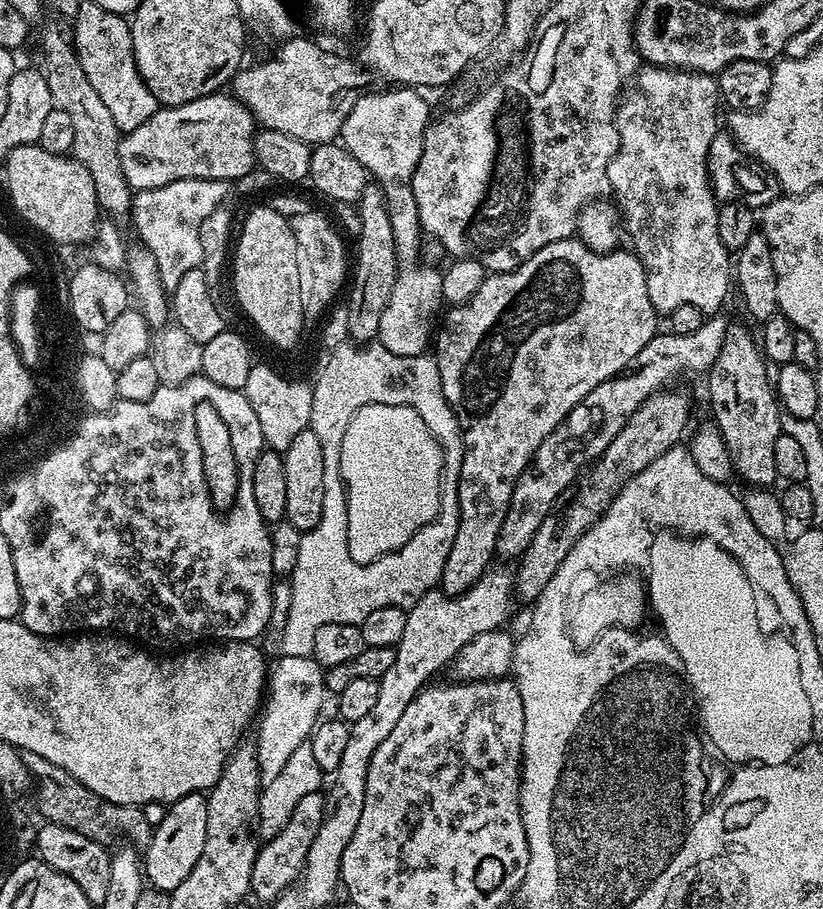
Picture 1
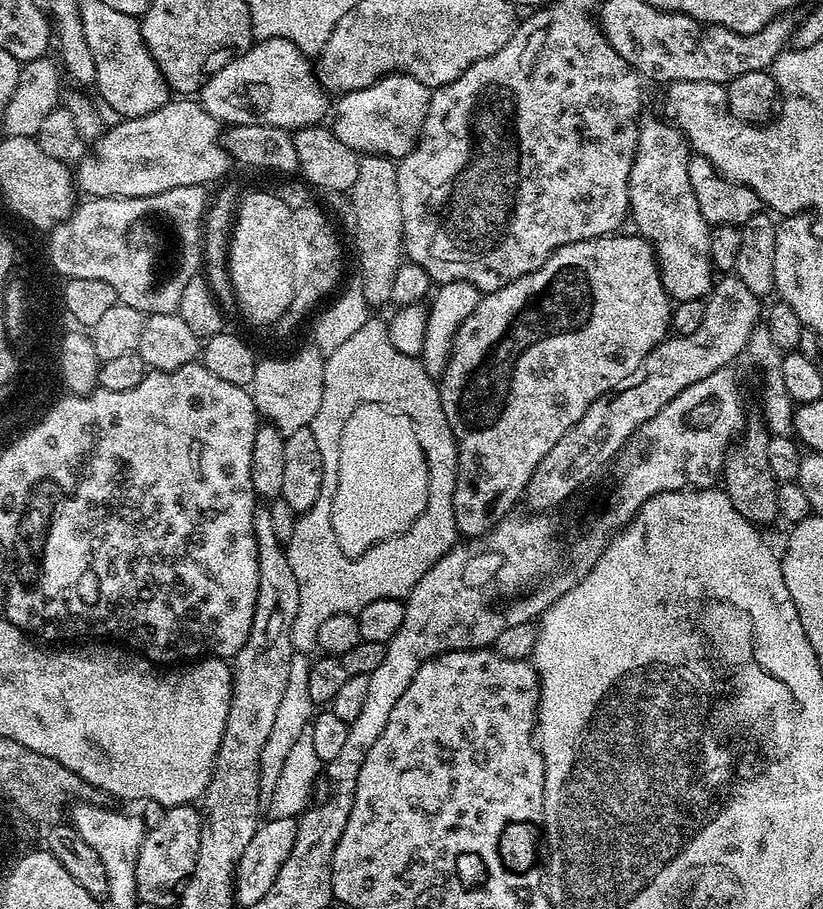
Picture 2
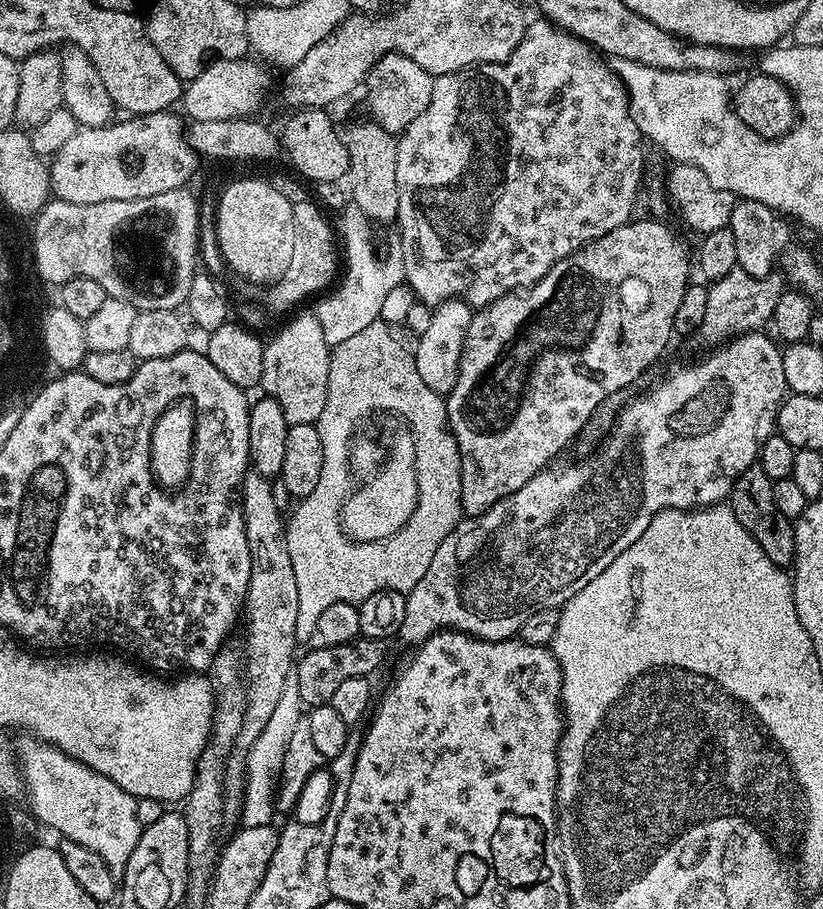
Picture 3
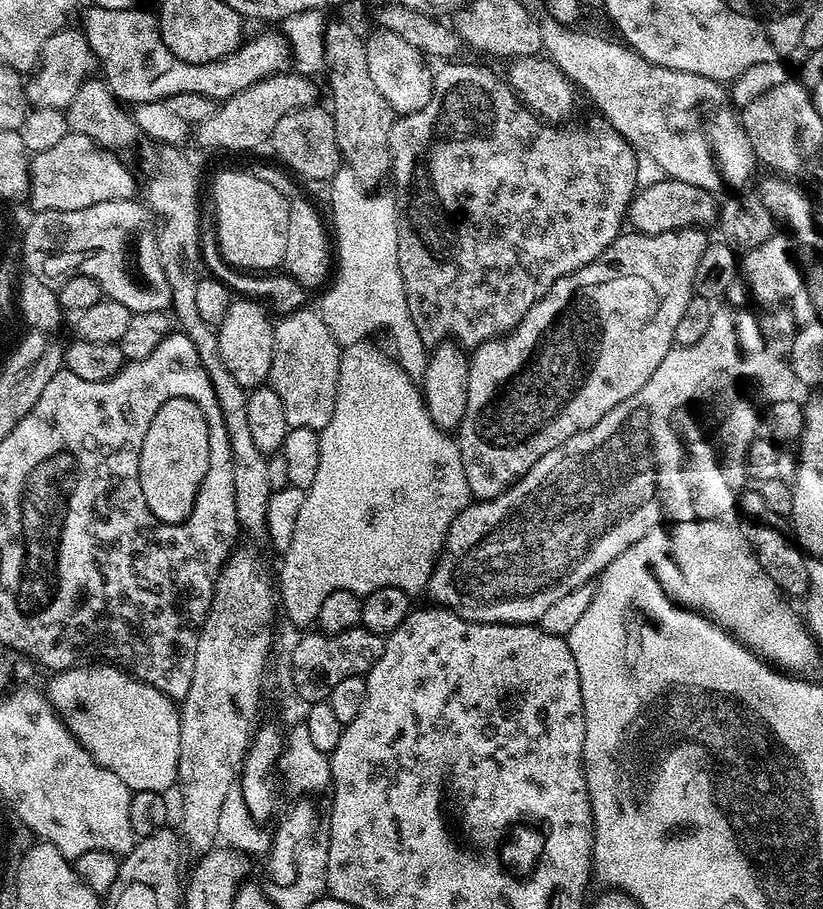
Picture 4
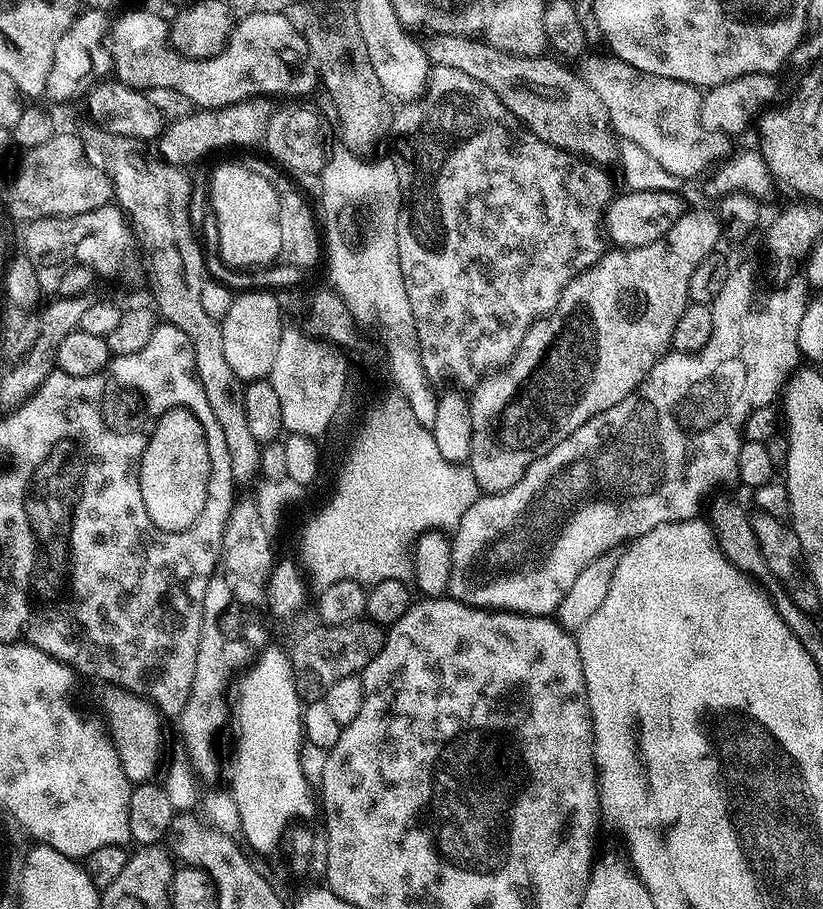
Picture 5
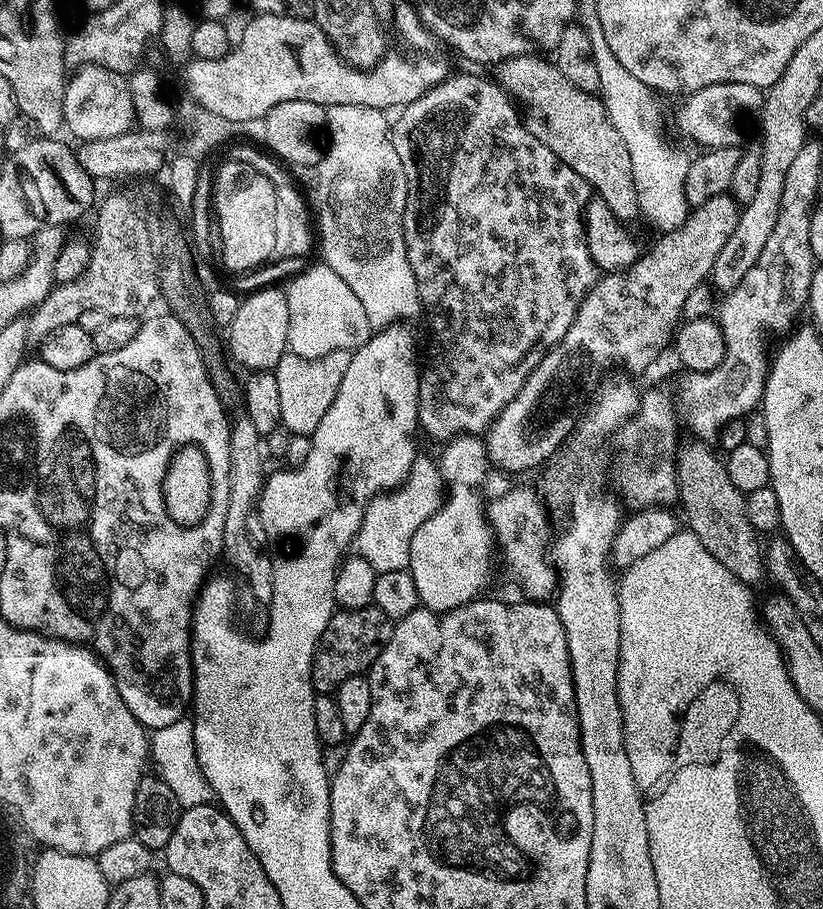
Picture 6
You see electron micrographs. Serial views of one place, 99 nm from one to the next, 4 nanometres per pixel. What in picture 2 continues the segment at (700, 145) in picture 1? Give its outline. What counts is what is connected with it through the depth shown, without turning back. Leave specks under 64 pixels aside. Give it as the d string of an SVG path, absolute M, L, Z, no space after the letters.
M644 118L639 121L640 133L638 134L638 146L634 154L634 166L630 170L630 182L628 183L630 220L631 223L636 223L635 231L643 236L644 239L649 240L652 244L652 249L656 251L656 263L660 266L660 281L673 301L704 300L705 297L711 293L714 283L714 269L712 266L712 259L710 258L710 226L706 222L706 218L702 218L702 210L698 210L698 198L694 198L694 186L690 186L690 174L688 173L690 149L688 141L685 140L683 132L681 132L675 124L664 118L659 119L660 120L647 120L647 118Z

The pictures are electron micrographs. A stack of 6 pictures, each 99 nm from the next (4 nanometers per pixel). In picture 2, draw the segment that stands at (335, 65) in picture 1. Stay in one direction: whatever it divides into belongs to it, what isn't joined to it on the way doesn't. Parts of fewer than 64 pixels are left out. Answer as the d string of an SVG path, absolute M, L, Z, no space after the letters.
M282 39L274 40L262 40L253 43L248 49L241 54L241 56L234 57L226 66L222 66L222 70L218 70L214 73L211 78L206 81L205 84L200 88L198 93L198 102L206 110L206 114L210 114L214 119L223 122L225 125L231 126L234 124L255 124L257 121L266 126L274 126L275 128L283 128L285 130L295 130L297 128L311 128L319 125L320 120L324 115L329 115L330 112L330 99L329 93L320 85L320 79L316 76L316 69L313 61L309 57L305 56L304 53L299 52L293 44L286 42Z

